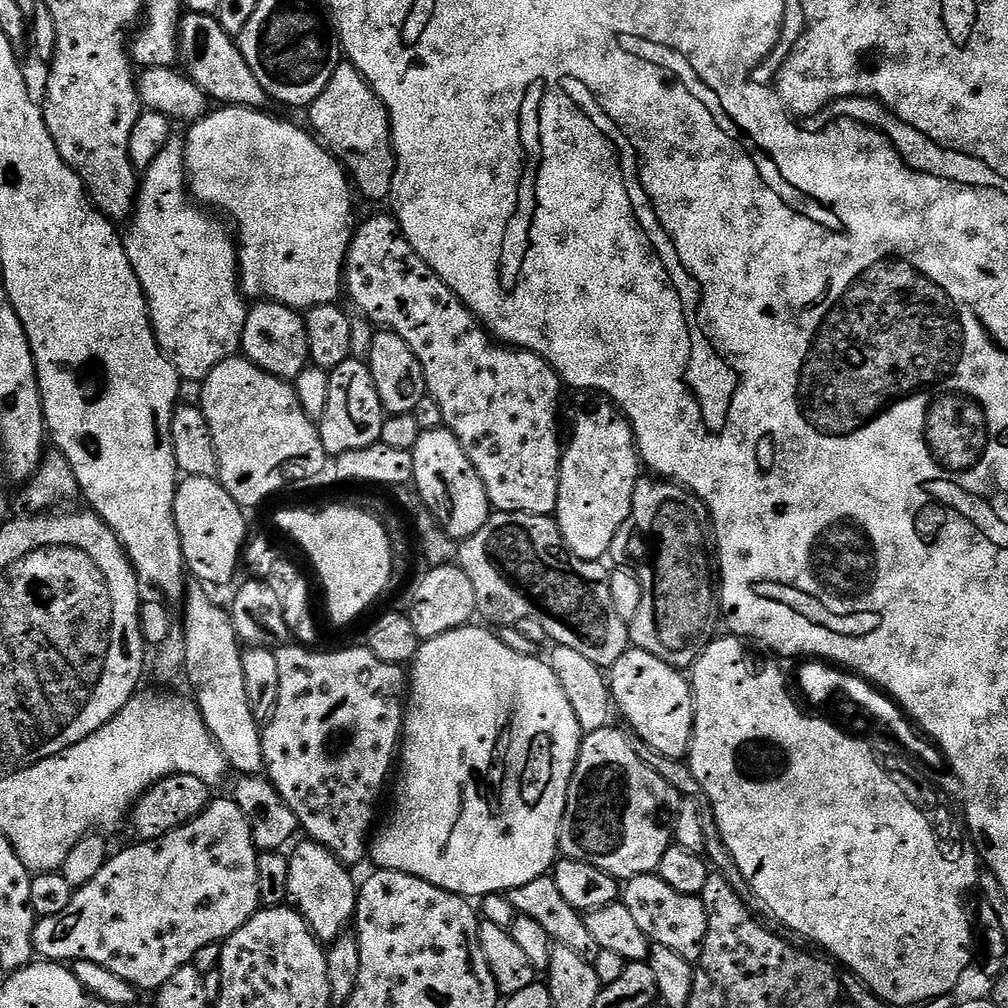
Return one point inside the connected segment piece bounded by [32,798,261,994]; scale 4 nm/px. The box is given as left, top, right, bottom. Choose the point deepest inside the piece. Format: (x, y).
(150, 909)

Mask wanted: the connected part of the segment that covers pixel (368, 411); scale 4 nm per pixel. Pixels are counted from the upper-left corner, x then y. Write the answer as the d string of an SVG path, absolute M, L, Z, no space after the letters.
M350 358L342 362L342 366L331 369L330 395L326 406L326 414L318 421L322 446L329 457L335 458L350 450L362 450L371 444L380 443L382 426L386 413L378 398L378 386L374 386L374 378L370 374L367 363L363 359Z

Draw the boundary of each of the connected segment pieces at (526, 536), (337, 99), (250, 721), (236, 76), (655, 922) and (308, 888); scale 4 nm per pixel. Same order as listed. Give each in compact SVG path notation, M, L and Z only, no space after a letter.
M493 511L489 515L487 522L482 526L482 530L478 530L478 534L468 537L459 545L460 560L458 559L458 567L464 571L466 578L470 578L470 586L474 586L474 594L476 595L476 606L479 615L485 616L489 620L487 623L492 626L514 626L518 622L522 622L522 618L530 618L533 622L539 622L542 630L546 630L548 640L556 646L570 646L570 650L575 650L578 654L582 654L586 658L590 658L590 662L594 662L602 670L611 669L614 662L618 662L618 658L622 658L622 654L628 651L630 647L630 624L629 621L618 618L618 614L614 610L614 602L610 598L610 572L605 565L599 560L583 560L578 558L564 544L564 539L560 533L560 528L556 525L552 516L535 516L534 514L518 514L517 512L497 512Z
M341 62L326 90L306 109L311 131L344 165L355 191L368 200L387 201L396 173L396 151L392 148L392 123L386 106L354 65Z
M199 582L187 585L182 597L186 656L183 675L192 687L191 695L199 708L210 734L218 742L233 773L258 776L265 771L262 754L262 724L250 711L246 699L246 677L242 675L241 641L236 638L232 617L227 607L219 608L212 601L207 587Z
M188 12L180 17L180 60L189 80L195 82L209 99L227 107L263 109L269 103L262 84L246 65L239 45L221 26L219 19L207 12Z
M649 874L627 880L622 888L622 902L652 944L666 946L666 950L674 950L674 954L684 960L695 962L700 959L708 925L704 901L700 896L682 894L674 890L674 886L662 882L659 874Z
M305 839L303 843L300 845L297 843L288 856L290 866L288 904L295 908L298 914L302 914L302 918L310 926L317 940L331 942L345 935L347 928L344 927L347 924L349 927L353 923L358 884L357 881L352 881L352 876L348 873L351 871L346 865L333 852L326 850L326 846L315 844L309 839Z

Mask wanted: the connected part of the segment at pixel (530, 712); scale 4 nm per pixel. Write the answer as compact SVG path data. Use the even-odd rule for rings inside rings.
M472 627L455 628L438 638L425 640L416 651L416 658L410 665L410 691L406 696L404 730L398 749L396 797L392 800L392 813L389 814L388 821L384 825L381 823L380 833L378 828L371 837L370 860L376 863L377 869L422 878L456 896L483 898L495 892L506 894L511 888L526 886L526 882L534 882L534 878L547 876L553 871L558 859L560 827L566 810L570 782L578 762L582 733L578 718L574 718L574 710L566 699L566 693L562 691L562 682L558 682L551 663L544 661L543 664L539 655L527 656L510 650L510 646L506 646L506 642L502 642L499 635L487 627Z

